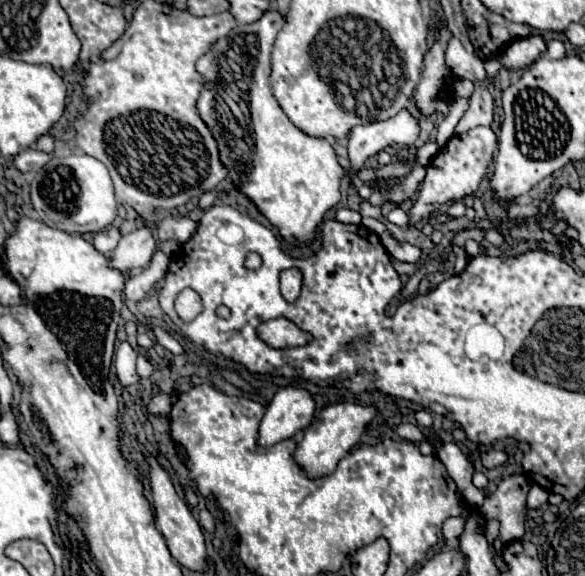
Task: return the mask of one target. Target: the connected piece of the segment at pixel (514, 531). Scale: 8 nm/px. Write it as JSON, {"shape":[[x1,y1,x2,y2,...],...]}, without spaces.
{"shape":[[512,474,504,478,498,488,486,496,480,512,486,518,500,520,500,540,504,544,520,540,524,536,524,518,528,514,526,496,532,482,524,474]]}

